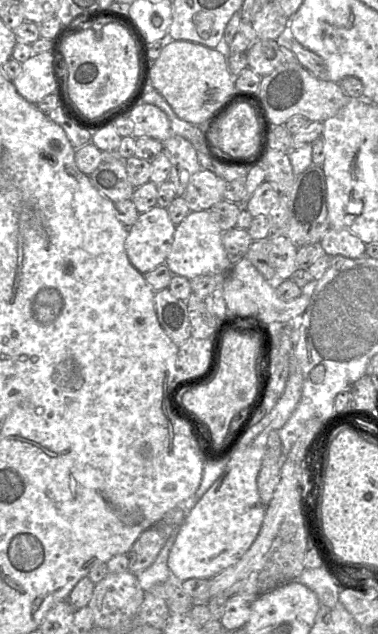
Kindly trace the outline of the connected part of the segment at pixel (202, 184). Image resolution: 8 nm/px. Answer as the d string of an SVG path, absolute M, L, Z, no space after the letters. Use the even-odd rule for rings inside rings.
M201 169L190 179L182 197L191 211L209 210L223 200L226 182L208 169Z

